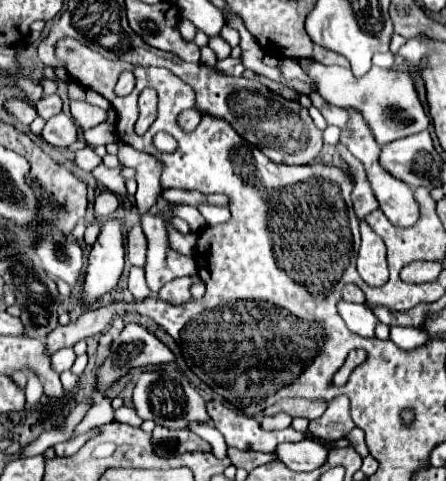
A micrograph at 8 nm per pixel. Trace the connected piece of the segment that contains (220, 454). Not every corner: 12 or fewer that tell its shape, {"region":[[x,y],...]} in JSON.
{"region":[[191,422],[189,429],[212,446],[217,458],[226,457],[224,436],[210,423]]}

